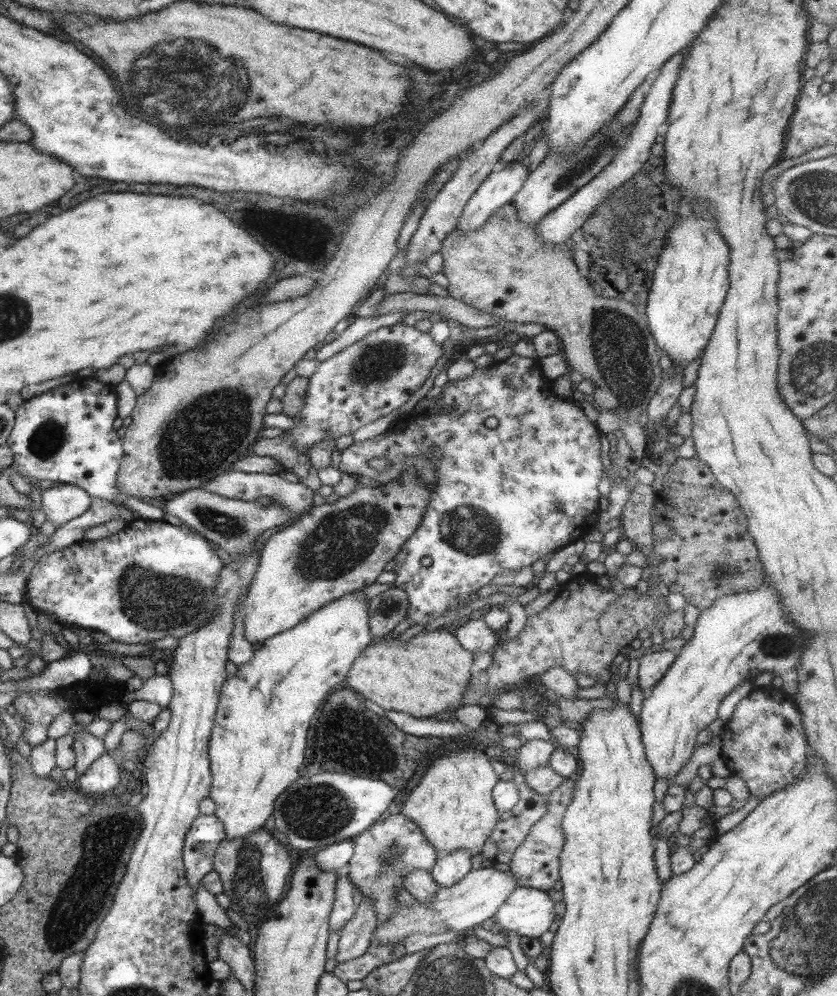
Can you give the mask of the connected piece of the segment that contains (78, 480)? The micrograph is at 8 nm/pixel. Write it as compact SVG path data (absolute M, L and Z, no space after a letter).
M82 377L24 401L16 412L16 428L8 440L13 463L18 466L20 476L79 486L94 498L111 503L121 500L144 521L163 520L163 509L138 497L123 495L117 485L123 457L123 439L113 424L118 417L117 400L114 385Z

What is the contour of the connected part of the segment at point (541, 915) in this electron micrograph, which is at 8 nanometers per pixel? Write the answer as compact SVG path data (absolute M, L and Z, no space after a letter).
M517 887L495 916L497 928L513 930L522 937L539 938L550 931L557 914L555 901L547 892Z

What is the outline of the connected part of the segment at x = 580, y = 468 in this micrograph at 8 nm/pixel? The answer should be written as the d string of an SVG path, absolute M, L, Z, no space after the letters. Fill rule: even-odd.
M513 353L507 359L494 363L486 368L477 367L472 375L459 381L448 380L443 386L443 391L436 398L438 402L435 408L424 412L423 414L410 416L410 425L408 427L392 434L377 435L372 439L358 441L352 443L347 449L341 453L341 463L338 468L343 473L355 475L364 474L368 478L372 478L380 483L390 482L401 477L402 473L407 471L405 462L413 456L424 453L427 461L433 462L435 473L437 474L437 482L435 486L429 486L431 490L430 500L427 502L427 509L423 514L421 525L415 530L415 533L405 542L400 553L393 558L395 565L393 572L396 572L395 579L390 583L392 587L398 587L404 590L408 595L408 608L405 618L411 622L411 626L416 624L430 624L436 618L448 614L448 612L456 612L460 608L467 606L470 601L467 598L473 592L478 592L482 586L488 586L495 579L497 574L506 572L507 570L520 570L531 566L534 562L538 562L540 558L556 553L561 549L573 544L577 540L581 540L586 534L592 532L598 523L598 516L601 512L598 499L601 494L598 492L598 484L604 476L604 466L600 459L600 435L601 433L595 426L595 423L588 420L583 410L578 408L575 401L562 401L552 394L551 381L543 375L538 359L530 357L522 357ZM486 418L498 418L498 426L496 428L488 428L484 422ZM372 458L386 458L390 466L383 471L378 471L368 465L368 460Z

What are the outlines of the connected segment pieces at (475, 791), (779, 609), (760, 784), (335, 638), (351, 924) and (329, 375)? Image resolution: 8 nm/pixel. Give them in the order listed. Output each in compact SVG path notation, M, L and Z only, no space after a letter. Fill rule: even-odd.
M465 747L464 750L443 756L430 766L426 776L418 784L418 788L404 802L401 814L420 828L426 840L439 855L450 854L460 849L467 850L472 857L482 854L484 843L492 834L500 817L492 796L492 792L500 780L494 772L491 760L483 751L476 750L474 747Z
M774 585L715 598L707 609L701 610L693 629L693 636L686 641L662 680L646 692L640 715L642 743L655 780L665 778L670 785L670 780L678 775L693 756L698 734L717 719L720 704L726 695L745 680L753 681L761 672L769 672L775 677L797 670L803 647L807 644L807 634L787 617L787 610Z
M756 688L743 698L727 721L725 732L720 735L721 758L726 767L748 786L749 794L758 796L760 801L804 778L808 768L807 736L801 713L786 694L774 692L776 696L772 698ZM775 700L786 700L785 705L780 707Z
M355 590L315 610L294 628L267 638L255 647L248 662L237 665L236 675L226 677L209 744L212 774L209 797L216 804L214 816L222 822L226 839L242 838L253 830L265 828L273 814L274 802L299 778L314 712L336 691L338 684L345 682L353 662L373 641L366 601L362 590Z
M363 897L358 903L354 916L339 931L340 939L335 962L348 962L362 956L370 948L377 928L377 916L371 898Z
M403 323L386 326L368 334L346 349L327 358L318 365L314 374L308 379L304 408L294 416L294 426L289 431L289 440L298 454L306 454L307 448L322 442L326 436L337 439L344 434L354 434L358 428L377 421L396 409L404 406L410 396L418 390L432 372L432 367L442 358L442 345L435 342L428 332L420 332L415 326Z

